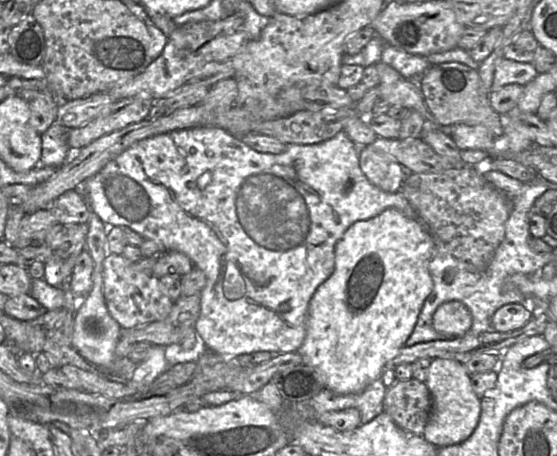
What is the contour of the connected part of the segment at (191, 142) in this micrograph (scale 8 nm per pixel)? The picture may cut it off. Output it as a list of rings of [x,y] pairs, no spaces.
[[[193,127],[171,131],[136,142],[109,161],[96,175],[87,179],[81,192],[91,211],[108,227],[128,227],[145,240],[152,240],[167,251],[180,251],[204,272],[206,286],[200,292],[200,315],[196,332],[203,338],[208,350],[222,356],[237,357],[243,354],[266,351],[275,354],[297,352],[306,337],[307,312],[310,300],[318,287],[332,274],[335,266],[335,248],[346,230],[355,222],[371,219],[388,208],[396,208],[412,218],[417,213],[401,191],[386,192],[373,185],[360,166],[360,147],[345,131],[317,144],[287,145],[281,154],[261,153],[246,145],[240,137],[220,127]]]

